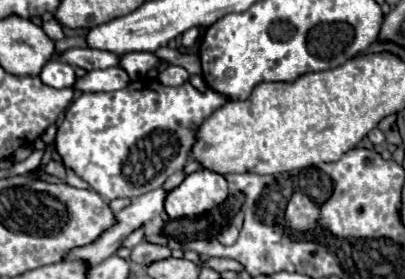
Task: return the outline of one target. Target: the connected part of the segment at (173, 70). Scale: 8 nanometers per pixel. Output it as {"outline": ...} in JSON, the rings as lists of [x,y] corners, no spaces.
{"outline":[[[168,65],[166,69],[160,71],[158,79],[162,85],[180,85],[180,83],[186,83],[188,81],[188,71],[184,67],[178,67],[178,65]]]}

